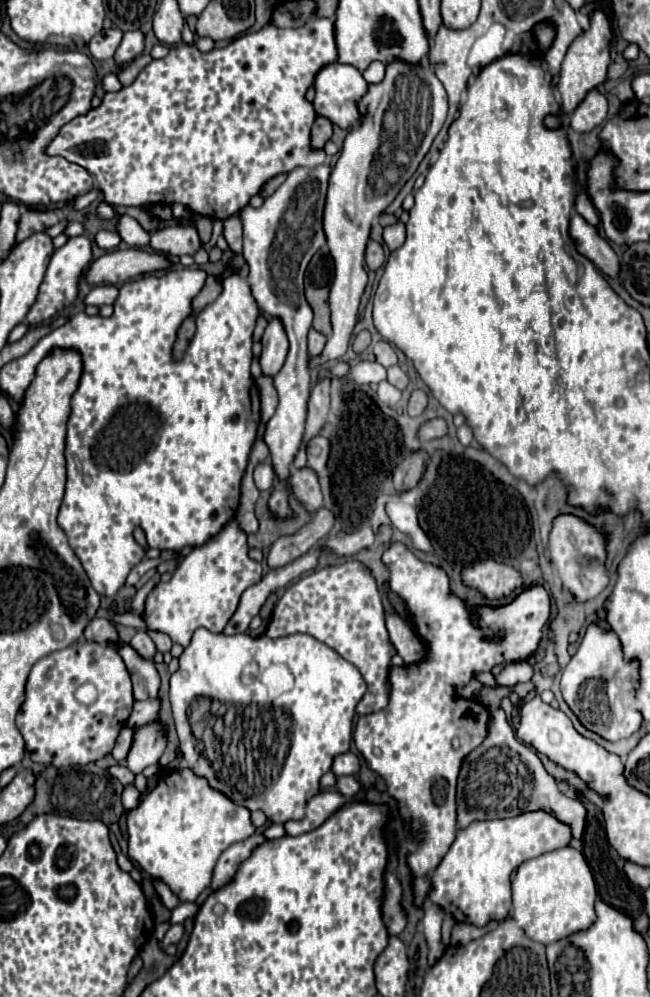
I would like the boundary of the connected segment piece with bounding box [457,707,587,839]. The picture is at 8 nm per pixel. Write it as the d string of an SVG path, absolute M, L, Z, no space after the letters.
M501 707L491 709L491 723L485 741L469 753L457 779L457 827L465 829L473 821L505 819L527 811L545 811L571 827L575 839L581 839L585 827L585 805L579 799L571 799L557 791L557 783L545 771L543 763L523 741L515 737L515 731L505 719Z

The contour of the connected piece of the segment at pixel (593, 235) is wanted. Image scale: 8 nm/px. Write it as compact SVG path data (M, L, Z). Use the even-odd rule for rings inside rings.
M579 213L571 215L569 221L569 235L575 241L577 251L583 257L589 257L589 261L603 271L609 277L617 277L619 273L619 259L611 245L597 233L593 225L589 225Z

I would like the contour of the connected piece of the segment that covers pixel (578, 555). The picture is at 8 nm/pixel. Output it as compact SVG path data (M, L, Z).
M561 515L555 519L553 531L549 535L549 555L563 583L563 589L571 593L575 603L585 603L607 587L605 537L597 533L591 525L587 525L583 519L573 515Z

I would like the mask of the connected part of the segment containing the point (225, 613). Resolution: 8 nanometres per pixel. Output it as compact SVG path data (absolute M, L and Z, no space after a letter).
M231 519L211 541L183 557L173 577L165 583L157 583L145 599L141 619L149 631L161 631L169 635L173 643L187 647L195 629L205 627L213 633L221 633L235 613L243 591L261 581L261 563L247 555L247 533L239 527L237 519Z

